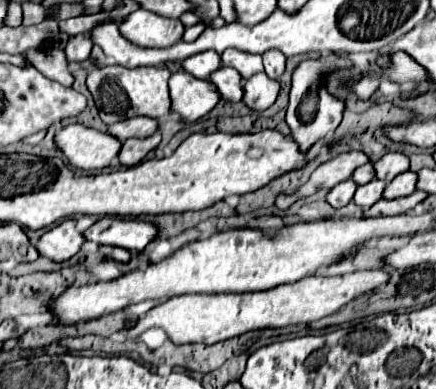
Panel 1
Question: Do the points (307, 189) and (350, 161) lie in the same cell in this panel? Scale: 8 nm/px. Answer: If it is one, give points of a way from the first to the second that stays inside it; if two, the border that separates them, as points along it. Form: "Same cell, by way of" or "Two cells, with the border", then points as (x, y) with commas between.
Same cell, by way of (328, 172)

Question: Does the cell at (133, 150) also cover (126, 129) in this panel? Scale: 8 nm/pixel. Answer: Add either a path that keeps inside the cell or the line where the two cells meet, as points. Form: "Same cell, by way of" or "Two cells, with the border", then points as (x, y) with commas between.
Two cells, with the border (123, 143), (126, 140), (129, 140), (130, 138), (146, 139), (152, 136), (152, 134), (159, 132)

